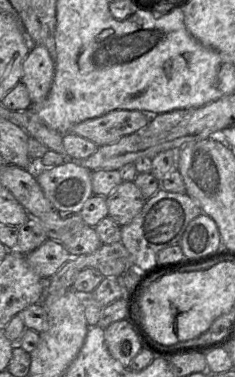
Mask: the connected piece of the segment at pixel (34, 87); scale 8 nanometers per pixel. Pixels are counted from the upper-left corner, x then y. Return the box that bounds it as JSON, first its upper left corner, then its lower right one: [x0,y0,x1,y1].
[21,45,54,102]

